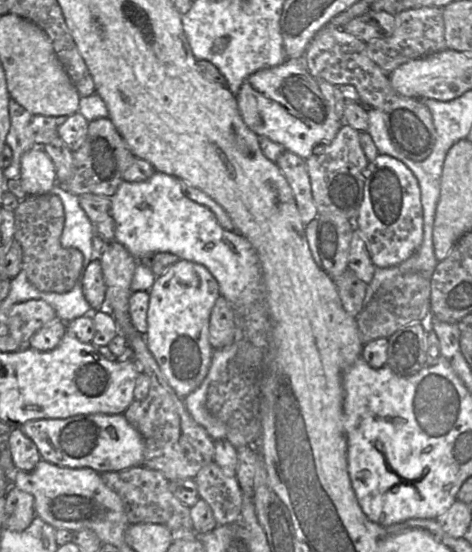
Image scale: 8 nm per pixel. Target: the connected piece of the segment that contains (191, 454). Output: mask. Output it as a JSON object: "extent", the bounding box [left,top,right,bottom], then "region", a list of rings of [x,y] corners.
{"extent":[123,328,214,481],"region":[[[135,328],[135,332],[126,338],[127,345],[133,349],[141,371],[150,377],[147,397],[143,400],[134,400],[123,413],[143,439],[144,454],[141,465],[160,471],[169,481],[194,479],[205,465],[214,461],[214,440],[206,429],[192,418],[185,407],[184,400],[167,382],[148,349],[145,335]]]}

